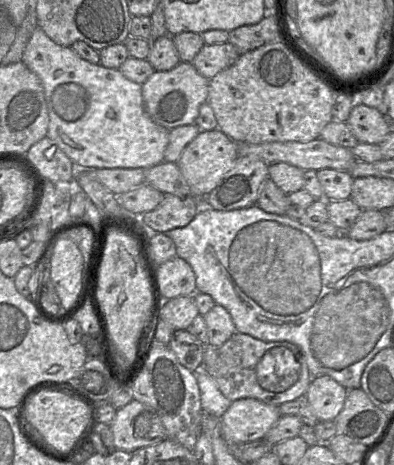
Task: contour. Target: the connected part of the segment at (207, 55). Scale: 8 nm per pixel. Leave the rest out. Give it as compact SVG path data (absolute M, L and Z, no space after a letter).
M230 42L205 44L191 63L202 76L211 79L232 65L240 55Z

